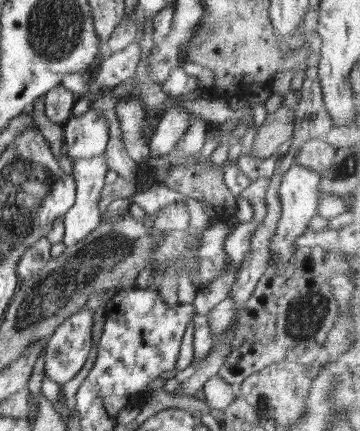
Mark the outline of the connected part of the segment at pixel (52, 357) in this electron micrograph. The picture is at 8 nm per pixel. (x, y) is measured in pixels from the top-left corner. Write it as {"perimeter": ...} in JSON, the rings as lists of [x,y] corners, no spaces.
{"perimeter":[[[82,307],[47,338],[43,360],[44,376],[49,380],[62,386],[84,368],[91,350],[93,314]]]}

